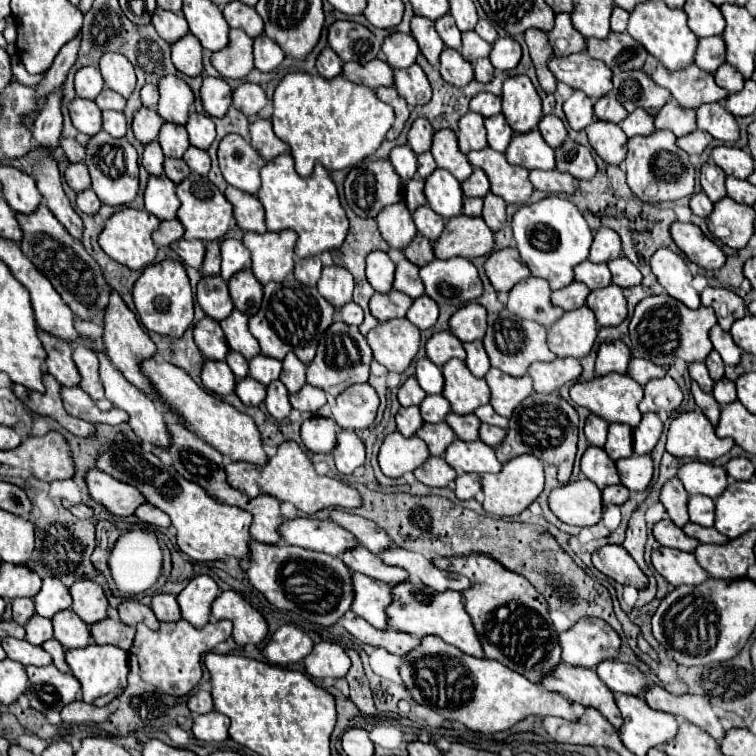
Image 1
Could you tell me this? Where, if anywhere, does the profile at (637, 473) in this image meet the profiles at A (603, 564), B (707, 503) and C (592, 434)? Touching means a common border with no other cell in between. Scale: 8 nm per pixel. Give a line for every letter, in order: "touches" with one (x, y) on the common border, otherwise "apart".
A: apart
B: apart
C: apart

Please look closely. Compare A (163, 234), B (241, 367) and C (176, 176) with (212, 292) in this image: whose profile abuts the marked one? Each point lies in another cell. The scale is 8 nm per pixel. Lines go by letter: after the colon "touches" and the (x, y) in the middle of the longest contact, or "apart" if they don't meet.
A: apart
B: apart
C: apart

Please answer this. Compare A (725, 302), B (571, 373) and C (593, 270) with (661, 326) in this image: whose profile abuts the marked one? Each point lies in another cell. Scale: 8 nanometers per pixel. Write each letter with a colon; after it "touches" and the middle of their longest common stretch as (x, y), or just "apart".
A: touches (714, 312)
B: apart
C: apart

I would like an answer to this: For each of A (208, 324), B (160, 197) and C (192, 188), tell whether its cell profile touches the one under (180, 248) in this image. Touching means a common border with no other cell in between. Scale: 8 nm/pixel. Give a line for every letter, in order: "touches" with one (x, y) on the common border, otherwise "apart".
A: apart
B: apart
C: touches (194, 239)

